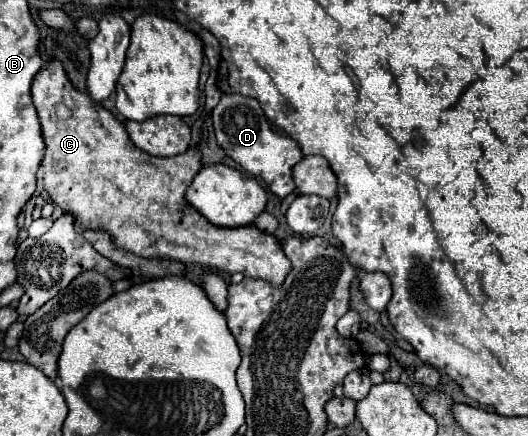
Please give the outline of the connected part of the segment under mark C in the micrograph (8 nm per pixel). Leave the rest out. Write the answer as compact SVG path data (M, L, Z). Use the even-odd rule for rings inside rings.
M57 60L49 62L39 70L39 74L33 78L31 94L39 114L43 140L47 146L41 162L43 188L51 196L51 202L59 206L63 212L71 214L75 222L81 222L81 226L103 226L101 230L109 230L117 248L123 248L147 260L159 258L177 260L183 264L201 264L217 274L241 272L247 278L267 280L271 286L279 286L281 282L285 282L285 276L293 264L285 256L283 246L275 236L261 232L257 226L213 226L205 216L201 216L195 208L187 204L185 190L191 186L193 178L203 168L203 156L199 146L191 146L185 154L177 154L173 158L149 156L143 150L137 150L137 146L133 146L133 142L129 140L123 124L117 122L109 110L105 110L101 104L93 106L85 92L77 92L71 86L61 62ZM55 104L65 104L71 110L71 118L67 122L57 120L53 112Z

